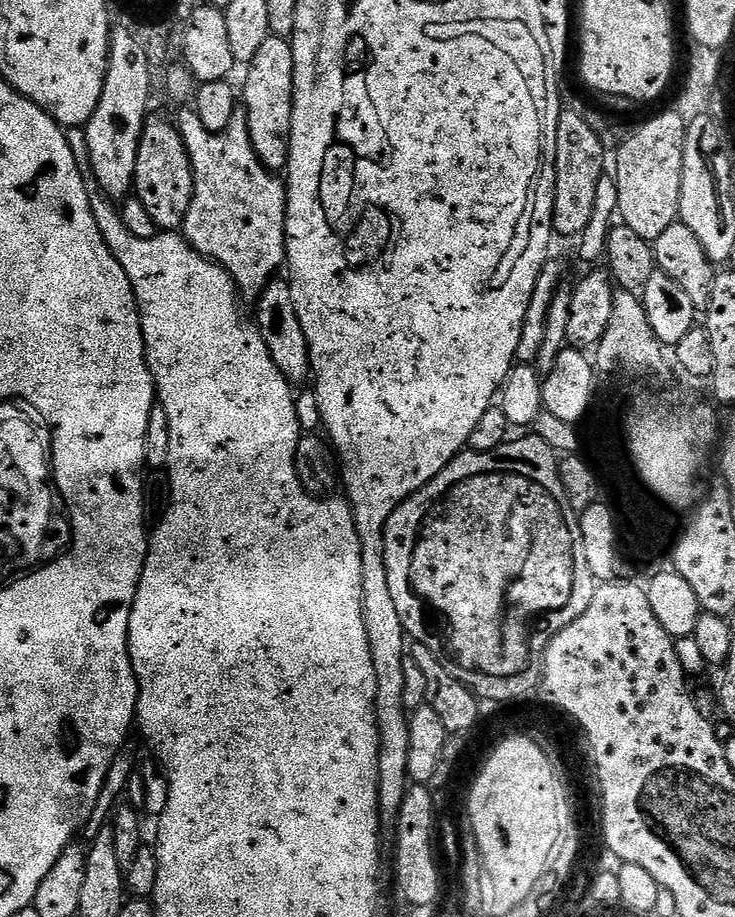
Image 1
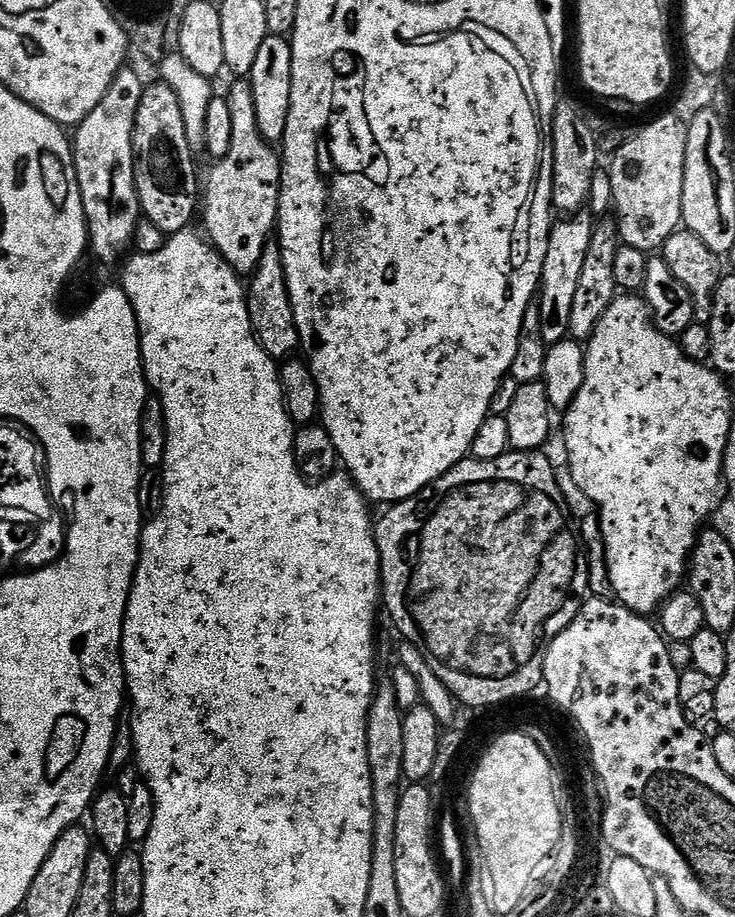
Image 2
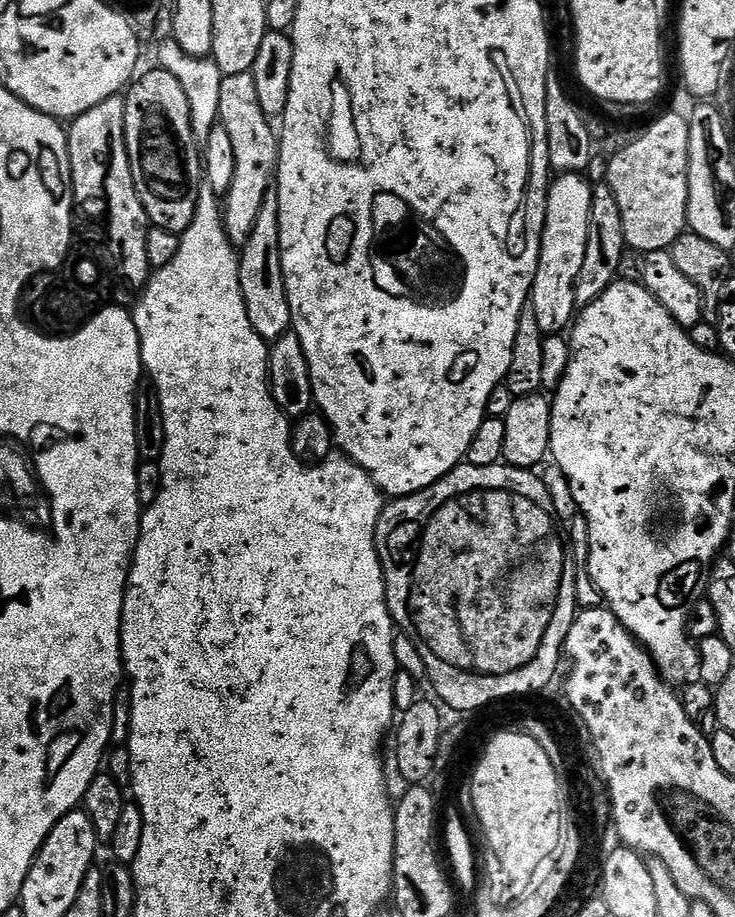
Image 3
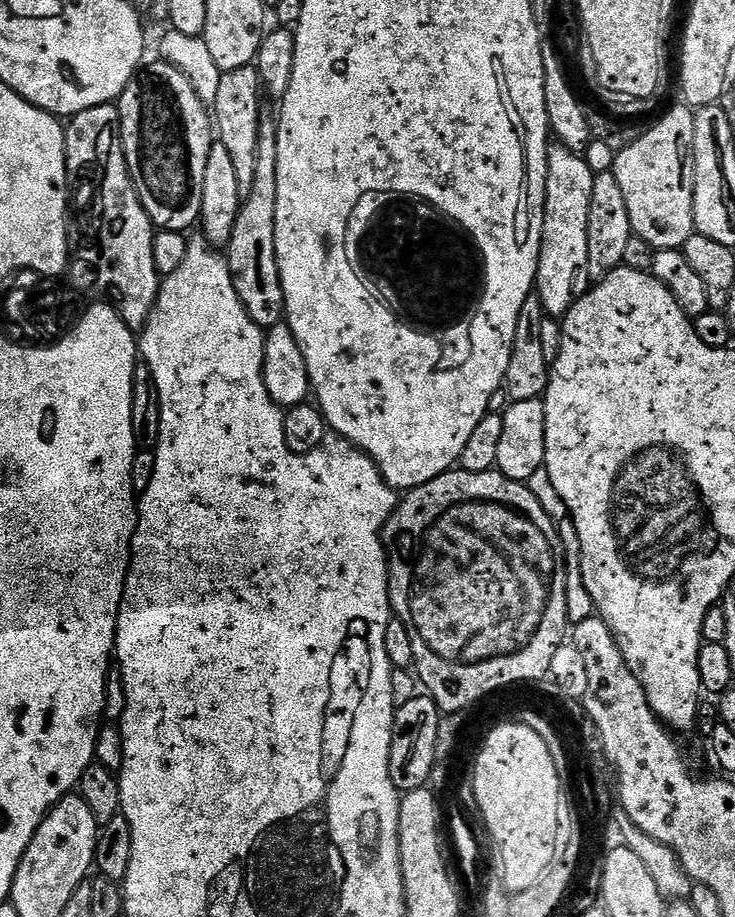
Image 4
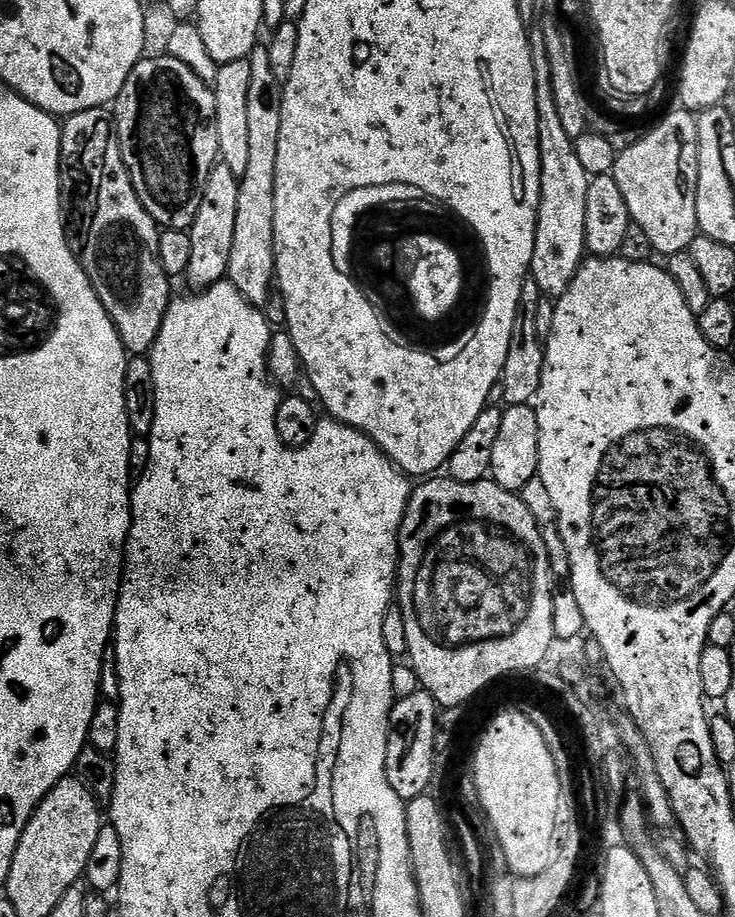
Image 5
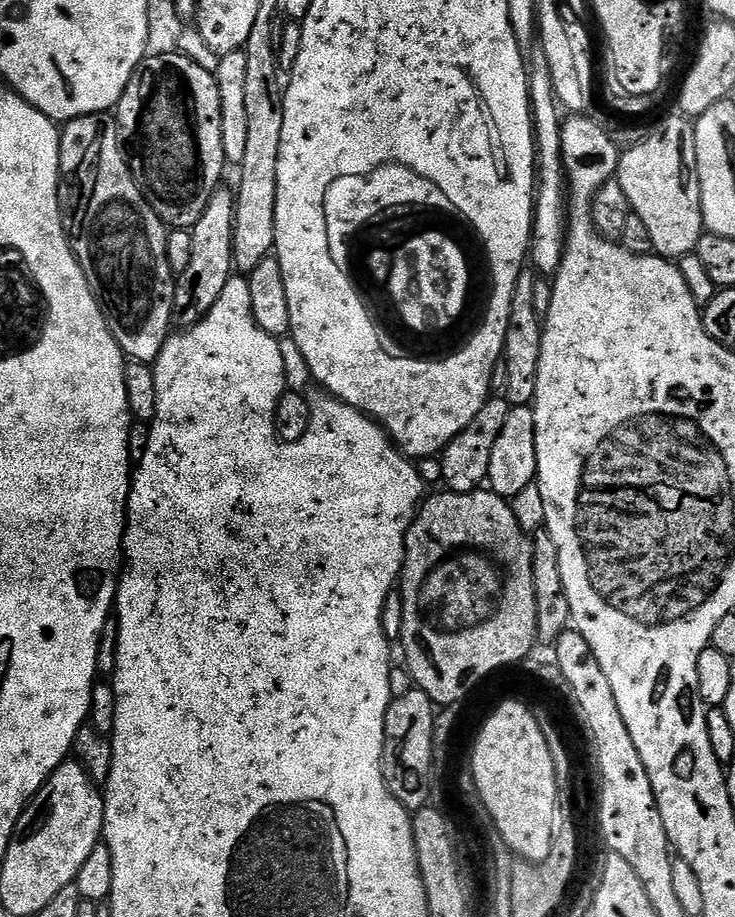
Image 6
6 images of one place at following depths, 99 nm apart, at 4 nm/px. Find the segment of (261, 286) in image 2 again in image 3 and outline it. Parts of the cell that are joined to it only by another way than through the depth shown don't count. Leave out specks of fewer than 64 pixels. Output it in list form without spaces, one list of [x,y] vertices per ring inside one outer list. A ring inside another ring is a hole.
[[[275,191],[266,194],[266,202],[258,212],[258,222],[250,238],[242,245],[240,257],[240,285],[246,302],[246,314],[250,314],[250,326],[266,342],[273,342],[286,335],[292,327],[290,302],[286,298],[286,282],[280,257],[280,227],[278,226],[278,198]]]

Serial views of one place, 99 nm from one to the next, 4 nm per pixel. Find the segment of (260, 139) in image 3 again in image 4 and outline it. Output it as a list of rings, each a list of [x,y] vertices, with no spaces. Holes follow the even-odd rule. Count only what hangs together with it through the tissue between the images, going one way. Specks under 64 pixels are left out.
[[[252,64],[242,66],[238,70],[221,72],[218,96],[211,107],[214,109],[214,132],[218,143],[226,146],[230,153],[234,170],[238,174],[238,186],[241,193],[247,194],[250,186],[254,186],[254,165],[258,163],[257,138],[262,109],[260,109],[262,85],[258,70]]]

